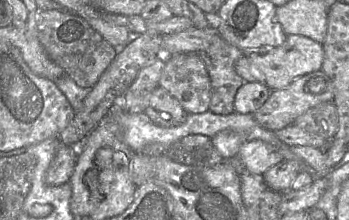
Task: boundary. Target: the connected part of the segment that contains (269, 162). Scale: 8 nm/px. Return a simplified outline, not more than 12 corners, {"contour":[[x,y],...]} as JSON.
{"contour":[[246,141],[237,156],[259,175],[284,160],[270,144]]}

